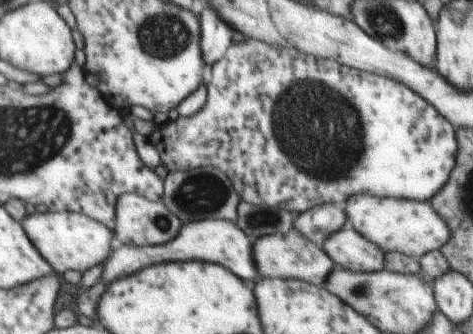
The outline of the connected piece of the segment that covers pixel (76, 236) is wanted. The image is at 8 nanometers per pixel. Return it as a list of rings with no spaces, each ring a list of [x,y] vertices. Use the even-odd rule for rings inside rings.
[[[66,211],[35,212],[25,216],[20,223],[30,241],[55,273],[61,275],[66,269],[83,273],[87,268],[104,263],[104,255],[110,243],[110,231],[108,227],[93,221],[92,218]]]

